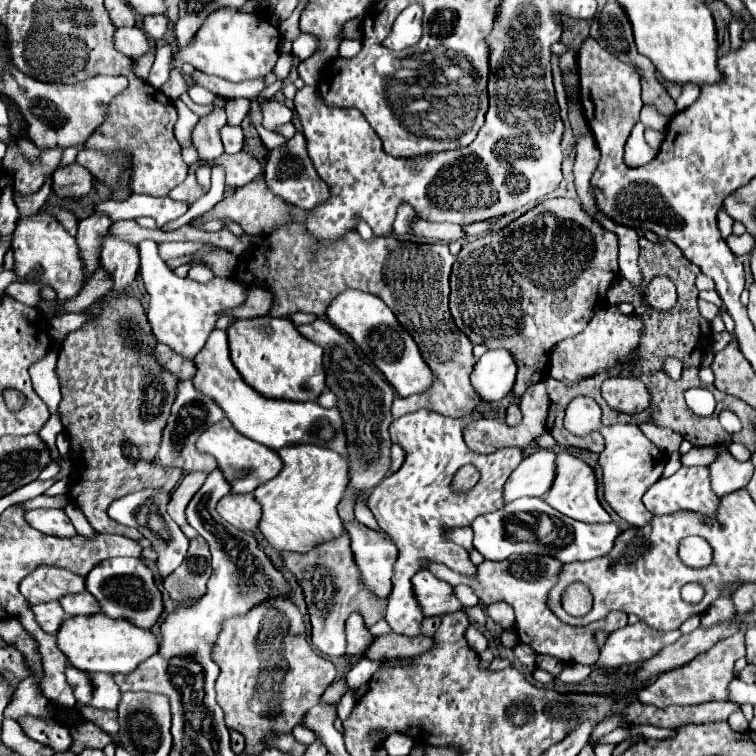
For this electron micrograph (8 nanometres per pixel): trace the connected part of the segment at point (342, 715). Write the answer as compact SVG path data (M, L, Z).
M355 690L348 691L341 698L340 703L338 704L337 715L342 721L346 720L349 717L356 704L356 700L354 699L354 693Z

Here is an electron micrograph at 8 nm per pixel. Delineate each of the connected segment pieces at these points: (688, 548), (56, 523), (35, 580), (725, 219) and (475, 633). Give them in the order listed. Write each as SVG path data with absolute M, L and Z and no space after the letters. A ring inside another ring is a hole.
M686 537L680 543L680 559L690 567L706 567L712 561L712 549L702 537Z
M34 509L26 513L28 523L34 529L40 529L46 535L56 535L56 537L74 537L76 529L64 509Z
M38 567L32 571L22 583L20 593L32 603L38 605L40 601L54 601L62 599L70 593L82 593L84 589L84 577L74 575L70 571L64 571L60 567Z
M722 209L722 211L718 213L718 227L720 227L720 231L722 231L722 239L726 239L726 237L732 233L732 223L734 223L734 219Z
M470 625L466 632L465 638L469 644L469 646L479 655L483 651L485 651L489 646L488 639L477 630L474 625Z

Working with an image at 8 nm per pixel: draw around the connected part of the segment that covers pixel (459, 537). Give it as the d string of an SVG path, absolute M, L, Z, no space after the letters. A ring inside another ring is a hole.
M470 527L452 529L452 531L448 533L448 537L450 537L454 543L462 545L466 551L472 551L472 549L474 549L474 545L472 545L472 529L470 529Z

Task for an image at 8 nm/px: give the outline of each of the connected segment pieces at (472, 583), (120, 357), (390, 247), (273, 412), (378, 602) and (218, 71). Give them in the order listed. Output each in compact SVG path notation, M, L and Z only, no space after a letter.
M512 555L504 561L482 561L476 567L474 579L462 573L456 573L448 569L442 563L430 563L428 569L442 581L450 585L468 585L474 589L478 599L484 605L496 603L496 601L506 601L514 607L516 613L516 625L514 631L518 635L520 643L530 645L538 655L550 655L558 661L564 663L582 663L582 665L594 665L598 661L598 649L596 643L592 641L592 633L596 629L604 629L608 633L620 629L626 625L626 615L622 611L612 611L608 617L598 621L598 627L572 627L562 623L548 607L548 591L558 583L558 575L562 571L562 563L556 557L548 555Z
M108 293L100 301L92 303L86 309L88 321L62 343L62 351L58 355L56 373L60 377L62 387L62 403L60 403L60 417L64 425L64 433L70 439L70 465L72 471L68 475L68 497L76 503L90 525L98 533L112 533L124 535L130 539L139 540L141 533L132 527L120 525L108 517L108 505L112 499L128 495L138 489L158 487L172 491L182 477L180 469L164 469L162 465L154 463L158 453L158 445L162 439L162 431L166 427L166 419L170 415L170 407L176 399L178 377L172 375L164 365L156 361L156 337L148 323L146 311L142 301L128 293Z
M294 221L292 225L278 227L266 241L252 245L238 263L234 275L240 281L268 287L274 293L270 317L288 317L296 311L324 317L332 299L346 289L368 291L392 309L396 319L418 343L424 361L434 373L432 389L408 399L398 399L398 403L392 405L392 419L418 409L460 417L482 403L482 397L476 395L470 383L470 373L476 365L472 341L464 333L458 335L458 327L448 309L448 279L454 263L448 245L398 241L390 235L374 235L370 241L364 241L358 231L348 231L336 241L322 243L304 229L304 223Z
M214 329L210 333L210 339L206 341L204 349L194 357L196 361L196 375L194 385L204 391L204 395L218 401L218 405L224 409L226 417L232 421L232 425L248 435L252 441L258 441L272 451L278 451L286 445L298 445L298 443L314 443L328 447L344 457L348 457L348 445L346 445L346 431L338 409L326 409L318 403L294 403L294 401L272 401L262 395L258 395L250 385L244 383L238 369L234 367L230 359L228 349L228 335L224 329Z
M348 533L308 553L284 551L280 557L284 567L296 575L296 581L304 591L304 601L312 623L312 645L320 655L342 657L346 653L346 619L350 613L360 613L366 627L372 627L384 617L386 601L368 591L368 587L362 583L354 553L350 549Z
M222 7L206 17L204 25L190 41L190 45L186 49L180 49L174 59L178 59L178 63L190 63L192 67L208 75L240 83L246 79L264 77L274 69L280 57L280 41L280 29L268 19L266 13L240 13L240 9Z

